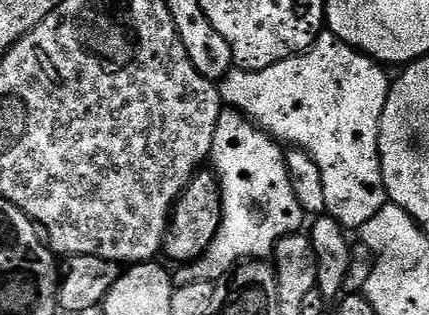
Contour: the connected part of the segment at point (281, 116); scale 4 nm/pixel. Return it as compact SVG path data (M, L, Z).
M330 30L315 40L315 45L298 56L290 56L265 70L245 72L233 70L218 81L220 101L228 109L240 112L251 123L268 132L280 145L299 148L308 152L317 162L321 182L325 186L326 215L348 230L360 230L381 208L388 203L383 185L383 167L379 161L379 127L385 110L392 81L387 80L384 65L378 60L350 48Z

